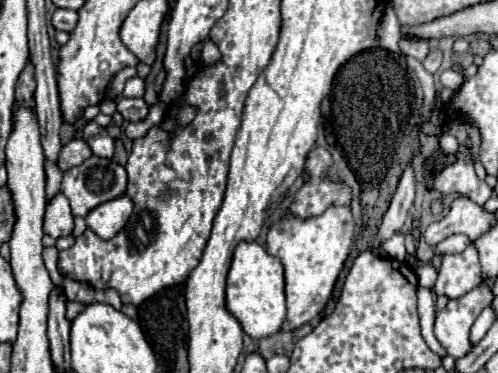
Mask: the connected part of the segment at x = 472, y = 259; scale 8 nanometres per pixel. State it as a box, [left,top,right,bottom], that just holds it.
[434,242,482,300]

